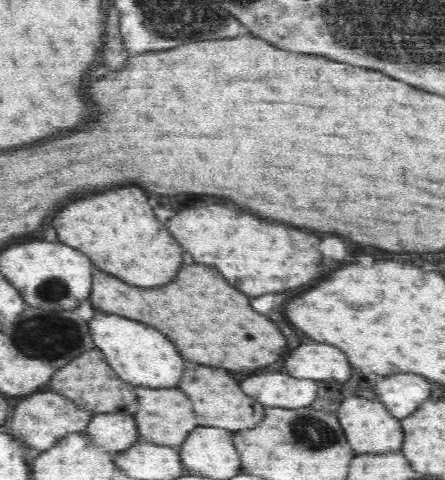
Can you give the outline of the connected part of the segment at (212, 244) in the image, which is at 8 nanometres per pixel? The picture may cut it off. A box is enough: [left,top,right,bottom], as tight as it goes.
[168,204,322,298]

